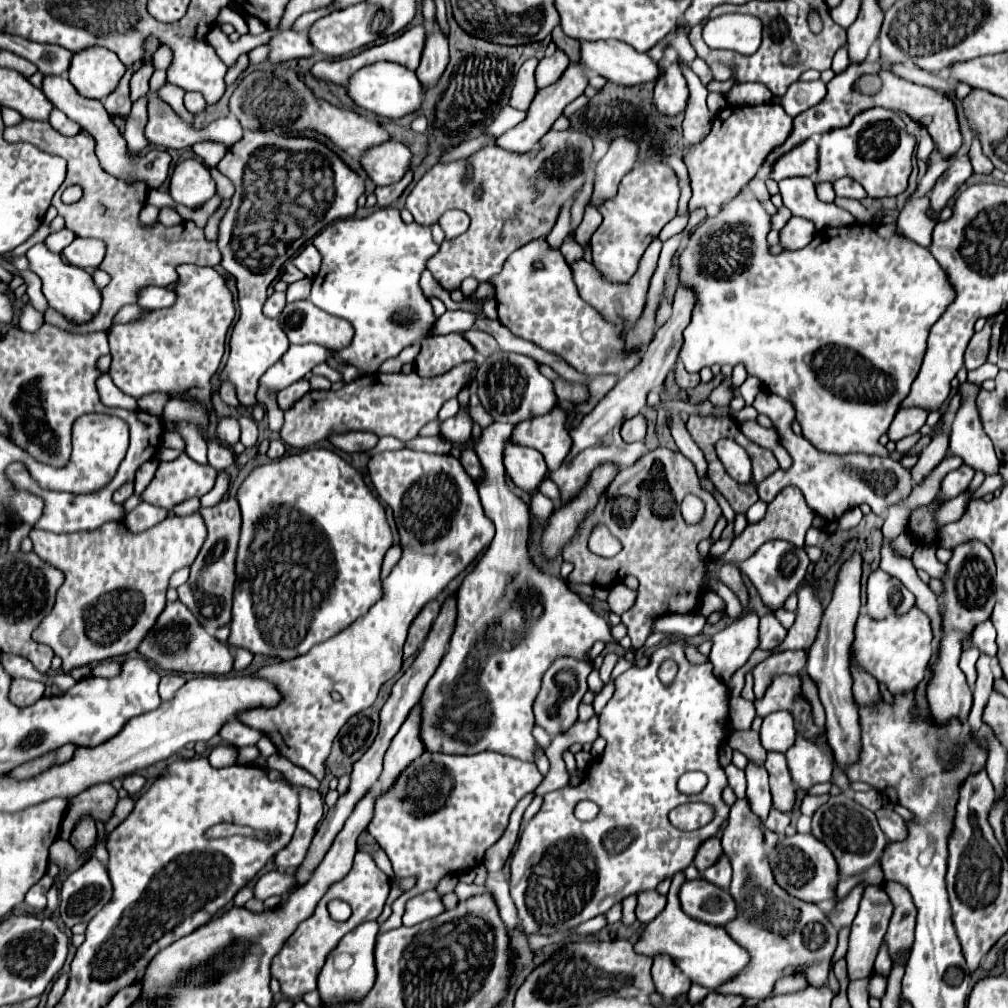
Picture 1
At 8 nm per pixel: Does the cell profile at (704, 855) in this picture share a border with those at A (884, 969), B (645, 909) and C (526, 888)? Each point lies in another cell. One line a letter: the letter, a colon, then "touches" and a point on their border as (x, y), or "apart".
A: apart
B: apart
C: touches (698, 846)

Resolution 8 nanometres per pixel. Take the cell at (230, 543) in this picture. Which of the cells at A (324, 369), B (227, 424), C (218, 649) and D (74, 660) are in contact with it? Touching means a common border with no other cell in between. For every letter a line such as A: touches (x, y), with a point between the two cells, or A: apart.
A: apart
B: apart
C: touches (194, 617)
D: touches (205, 537)

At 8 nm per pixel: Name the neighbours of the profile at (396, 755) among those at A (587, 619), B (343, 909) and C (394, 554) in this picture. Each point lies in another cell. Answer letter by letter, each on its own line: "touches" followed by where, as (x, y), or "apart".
A: touches (419, 729)
B: apart
C: apart

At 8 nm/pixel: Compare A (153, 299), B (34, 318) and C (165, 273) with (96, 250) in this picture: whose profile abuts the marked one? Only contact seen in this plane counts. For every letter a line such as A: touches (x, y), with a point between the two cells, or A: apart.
A: apart
B: apart
C: touches (98, 239)

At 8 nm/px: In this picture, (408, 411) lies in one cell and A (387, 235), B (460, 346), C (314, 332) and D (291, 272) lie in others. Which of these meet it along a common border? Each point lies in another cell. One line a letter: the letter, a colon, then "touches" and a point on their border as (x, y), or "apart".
A: touches (282, 423)
B: touches (443, 373)
C: apart
D: apart

